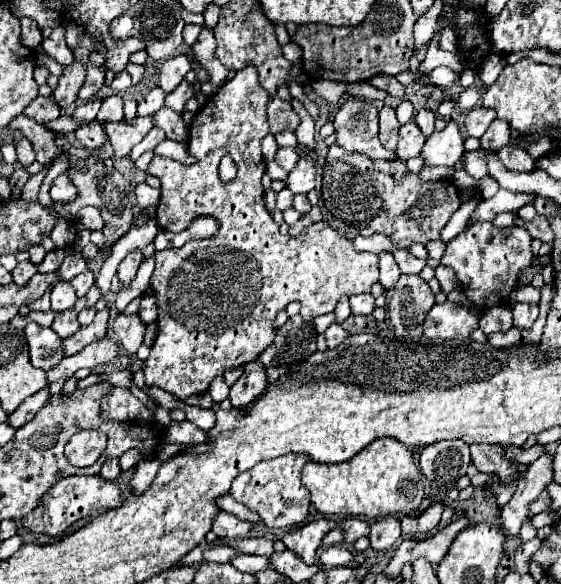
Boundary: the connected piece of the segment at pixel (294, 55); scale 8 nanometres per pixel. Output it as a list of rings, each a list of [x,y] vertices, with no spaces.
[[[289,42],[282,47],[283,56],[292,64],[300,64],[302,62],[302,50],[294,42]]]

